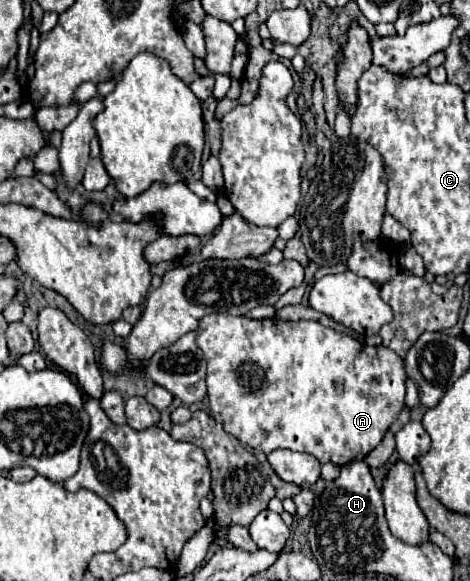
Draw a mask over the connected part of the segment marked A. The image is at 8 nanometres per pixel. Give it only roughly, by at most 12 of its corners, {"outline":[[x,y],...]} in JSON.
{"outline":[[212,313],[214,419],[242,445],[364,459],[402,359],[318,321]]}

